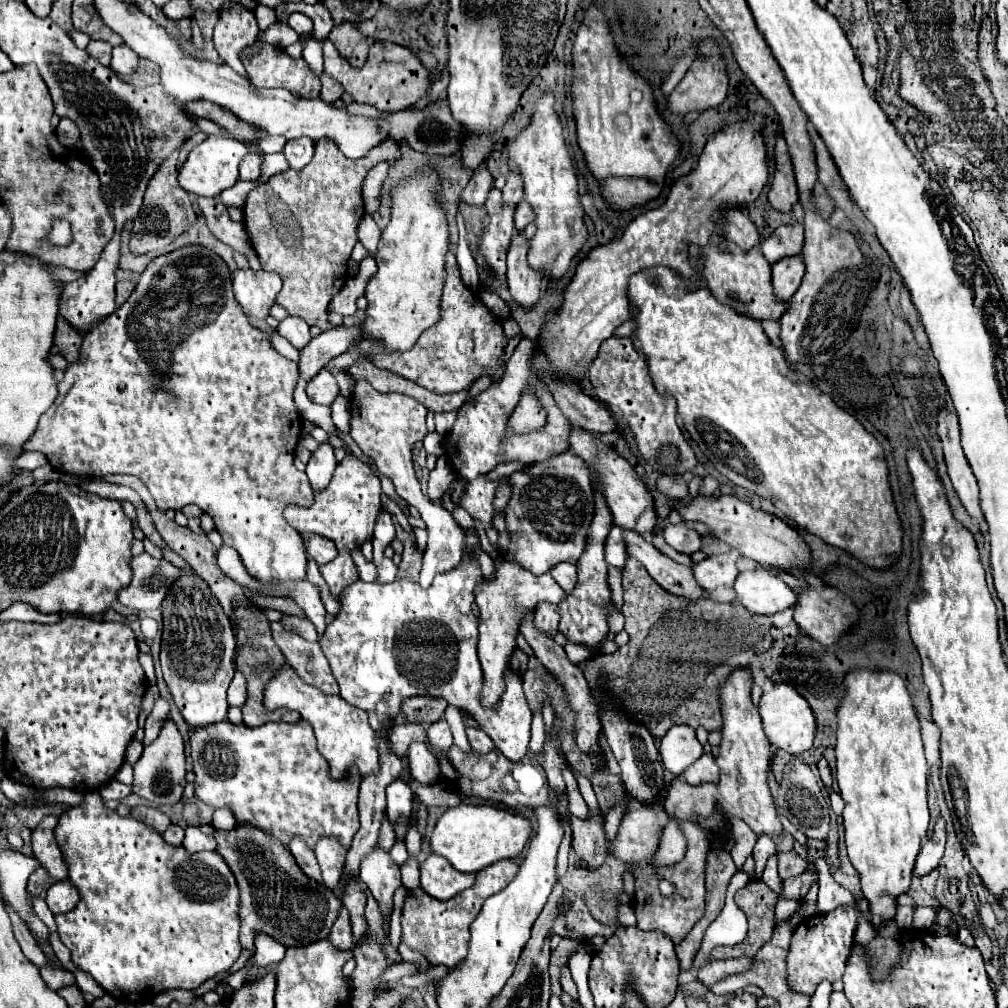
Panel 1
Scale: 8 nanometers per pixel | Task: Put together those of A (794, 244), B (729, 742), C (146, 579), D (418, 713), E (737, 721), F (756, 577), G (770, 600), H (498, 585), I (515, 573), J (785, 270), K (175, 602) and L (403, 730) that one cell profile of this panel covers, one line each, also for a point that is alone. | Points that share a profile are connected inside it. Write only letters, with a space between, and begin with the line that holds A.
A
B E
C
D
F G
H I
J
K
L

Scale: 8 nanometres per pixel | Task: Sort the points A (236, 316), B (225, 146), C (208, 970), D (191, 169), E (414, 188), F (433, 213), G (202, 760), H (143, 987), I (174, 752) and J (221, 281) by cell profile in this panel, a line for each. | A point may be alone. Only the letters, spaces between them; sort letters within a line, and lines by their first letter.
A J
B D
C H
E F
G
I

